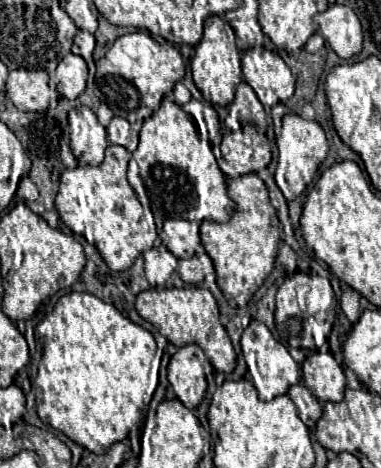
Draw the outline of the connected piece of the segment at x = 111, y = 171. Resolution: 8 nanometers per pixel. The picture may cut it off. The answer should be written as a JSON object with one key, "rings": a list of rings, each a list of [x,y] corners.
{"rings":[[[109,145],[101,165],[79,165],[65,171],[61,175],[61,187],[55,197],[55,207],[61,215],[61,221],[75,235],[97,245],[101,257],[113,271],[129,269],[135,259],[143,251],[149,251],[158,239],[153,211],[145,211],[127,181],[127,161],[127,149]]]}

